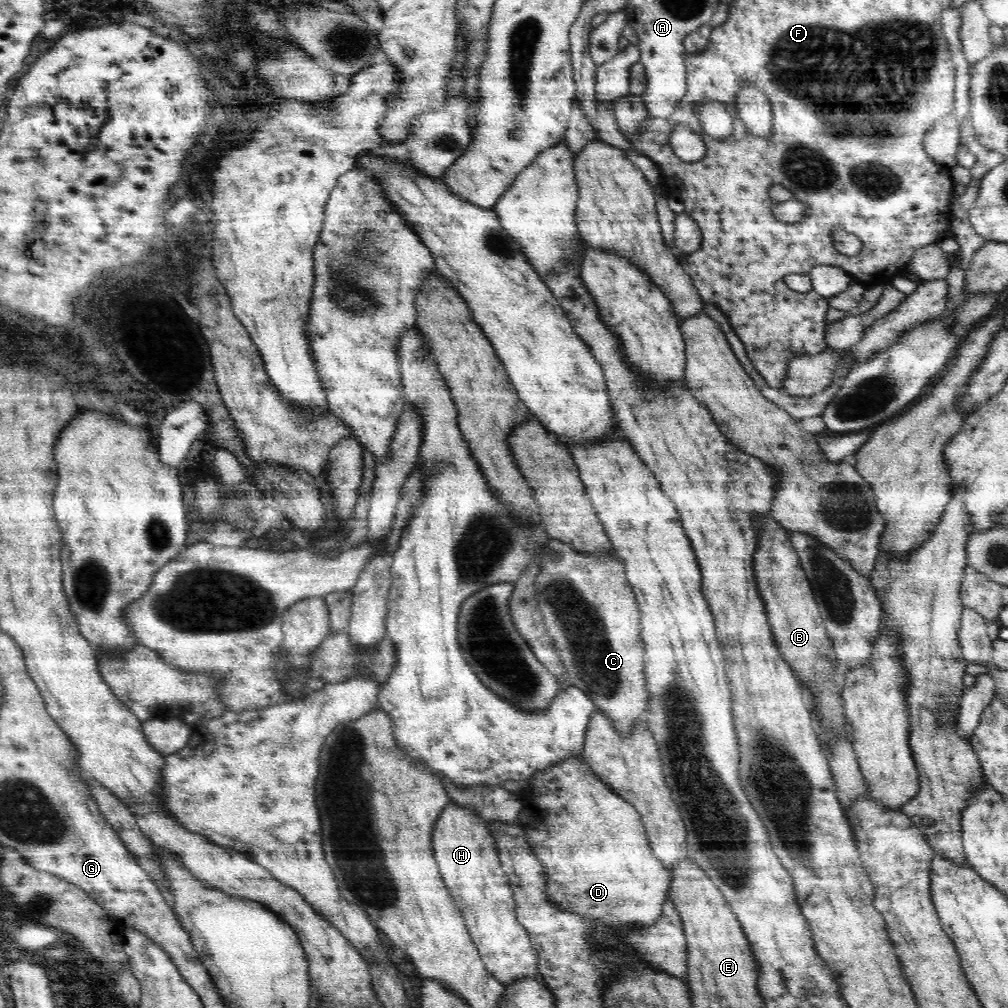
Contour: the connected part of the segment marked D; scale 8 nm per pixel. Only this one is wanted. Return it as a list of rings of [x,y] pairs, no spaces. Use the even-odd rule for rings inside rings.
[[[582,755],[536,773],[528,783],[516,826],[524,831],[533,856],[544,867],[547,900],[564,912],[581,913],[581,917],[591,922],[595,930],[610,926],[611,930],[652,926],[656,918],[660,918],[662,906],[668,900],[672,870],[652,854],[636,807],[596,777]]]

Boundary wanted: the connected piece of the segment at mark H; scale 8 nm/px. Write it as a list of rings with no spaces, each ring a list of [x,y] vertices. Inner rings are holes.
[[[449,802],[440,814],[438,822],[434,825],[431,843],[440,874],[453,901],[462,913],[465,925],[474,946],[480,953],[484,967],[490,971],[496,981],[504,985],[504,988],[516,979],[524,977],[538,979],[540,977],[538,955],[529,939],[528,931],[518,922],[513,892],[499,861],[497,844],[489,826],[474,813],[472,807],[462,807],[462,805]]]

